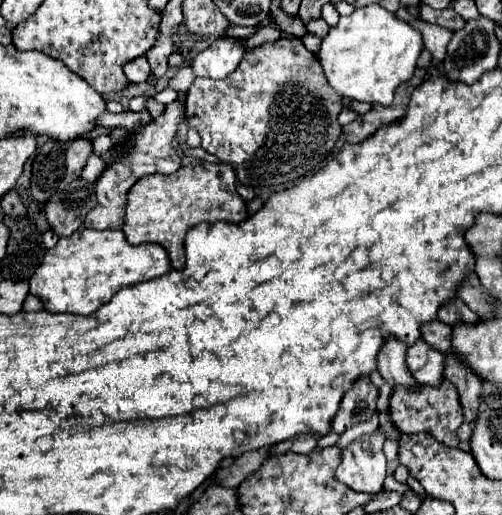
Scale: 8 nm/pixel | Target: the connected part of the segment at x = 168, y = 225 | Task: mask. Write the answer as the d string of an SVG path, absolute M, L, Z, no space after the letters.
M202 162L182 166L178 172L170 176L148 174L140 178L128 192L126 222L122 226L122 232L126 234L130 244L154 242L164 246L172 260L172 268L182 270L186 264L184 236L192 226L214 220L240 222L246 218L246 202L236 192L236 174L232 166L222 162Z

